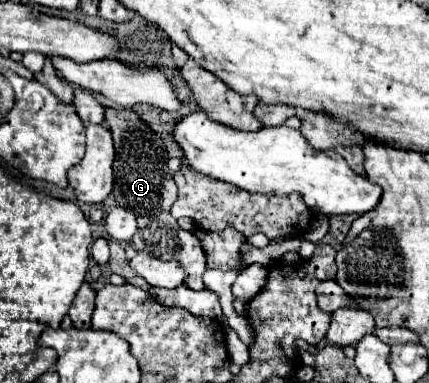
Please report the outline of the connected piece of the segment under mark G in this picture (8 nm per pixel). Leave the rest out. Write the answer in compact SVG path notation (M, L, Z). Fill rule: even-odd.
M106 108L106 124L112 132L116 148L112 192L116 204L136 216L154 216L160 212L170 212L178 190L168 170L168 154L162 136L156 134L150 124L144 122L134 110Z

